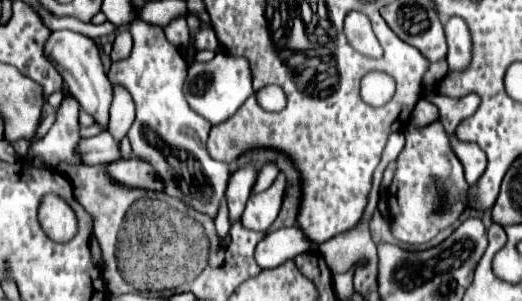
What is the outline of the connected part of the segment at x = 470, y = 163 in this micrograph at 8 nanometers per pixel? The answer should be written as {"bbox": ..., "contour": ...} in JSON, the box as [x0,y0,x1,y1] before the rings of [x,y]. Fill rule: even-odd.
{"bbox":[452,136,486,188],"contour":[[[452,136],[452,148],[456,156],[460,158],[464,172],[466,172],[466,182],[474,188],[474,184],[480,180],[480,174],[486,170],[486,156],[484,152],[470,142],[458,142],[456,136]]]}

